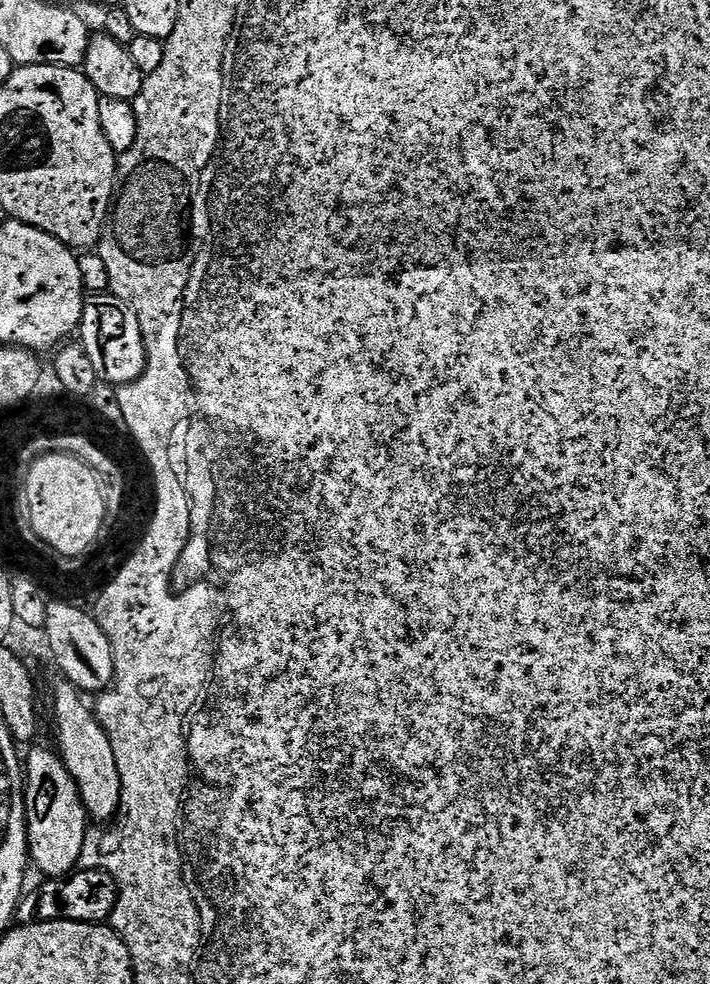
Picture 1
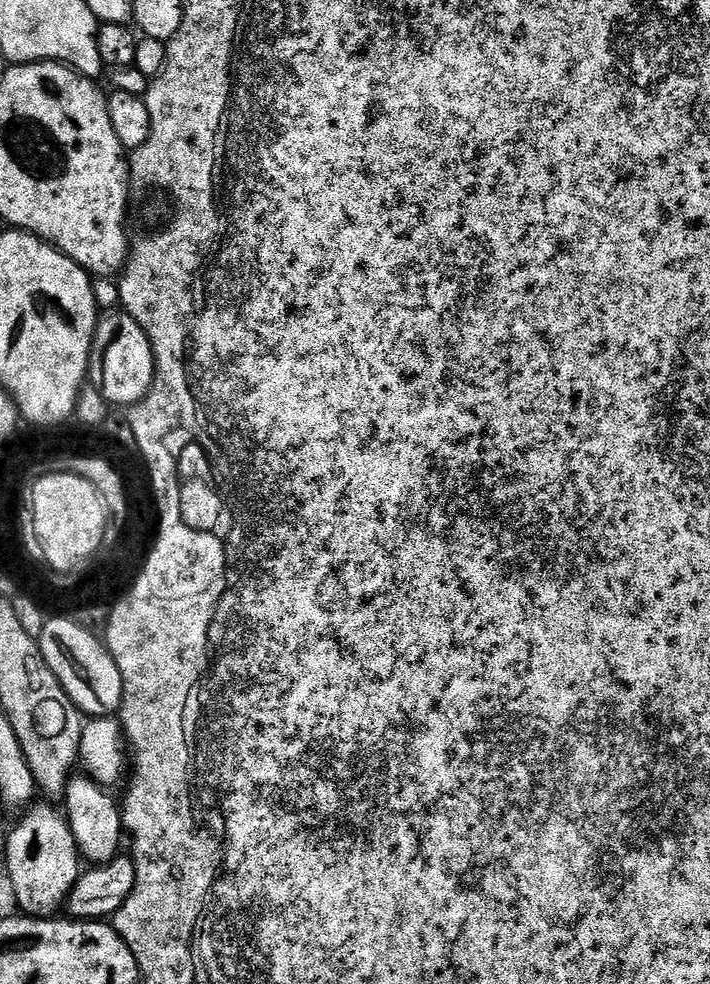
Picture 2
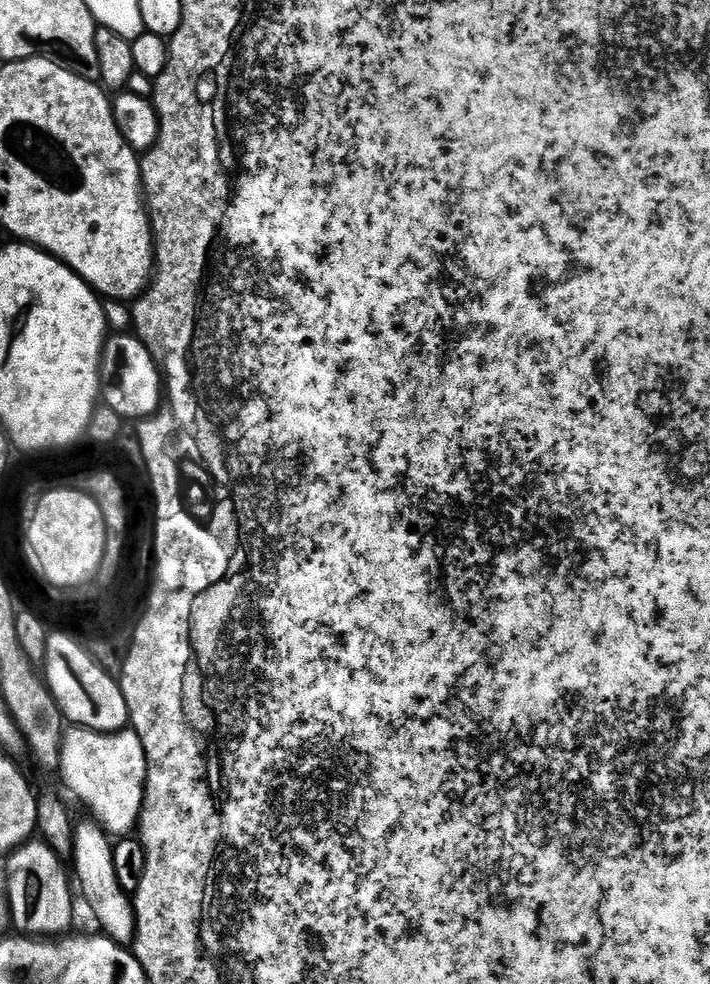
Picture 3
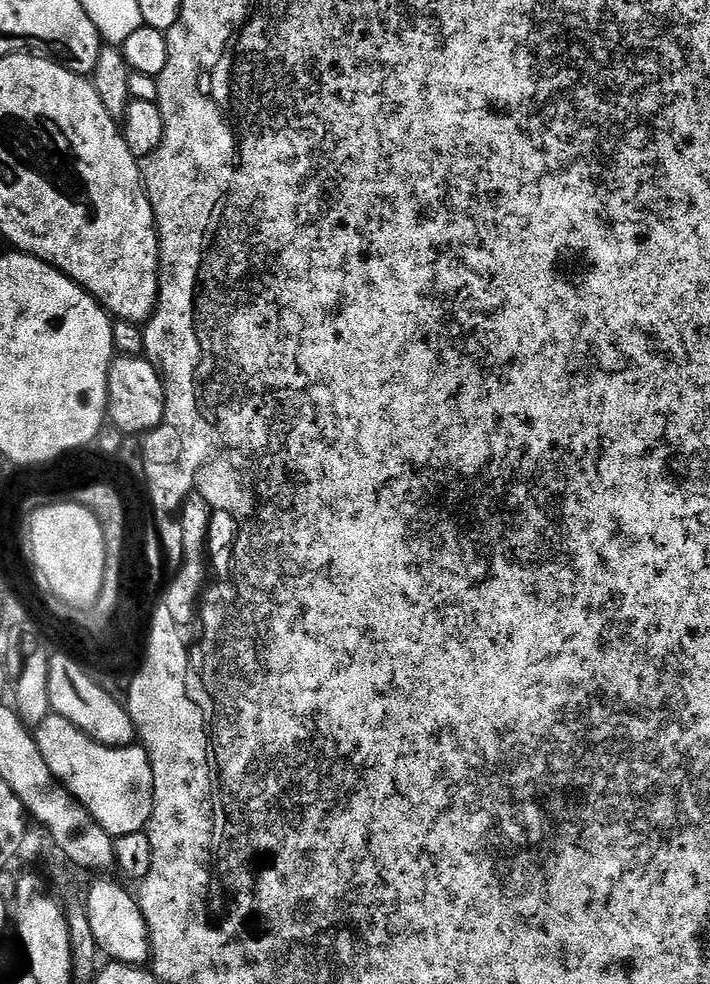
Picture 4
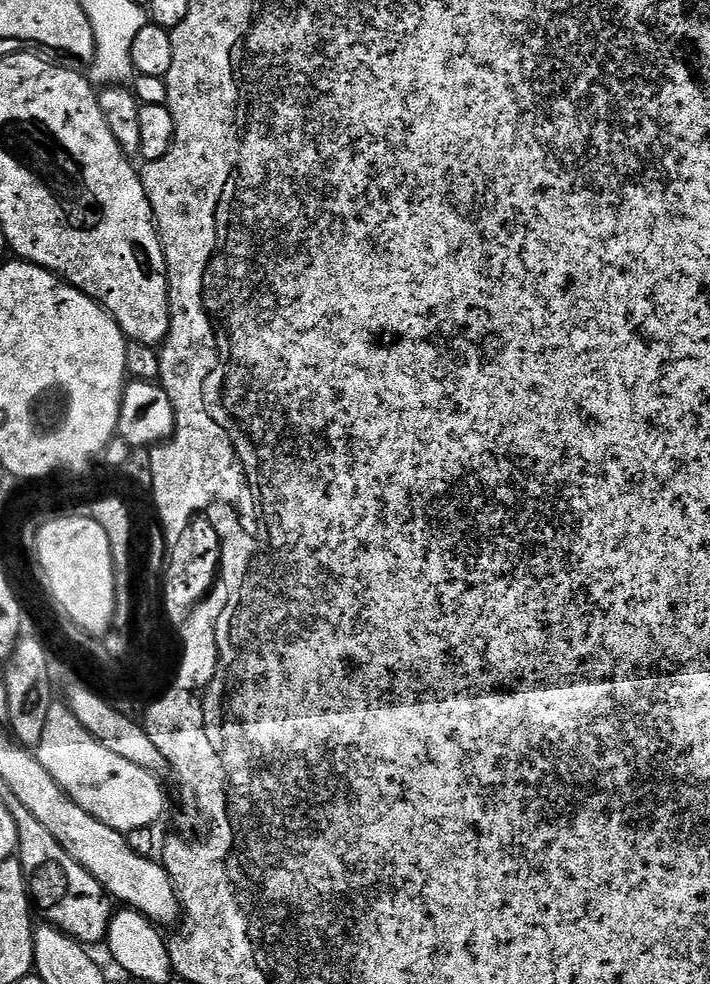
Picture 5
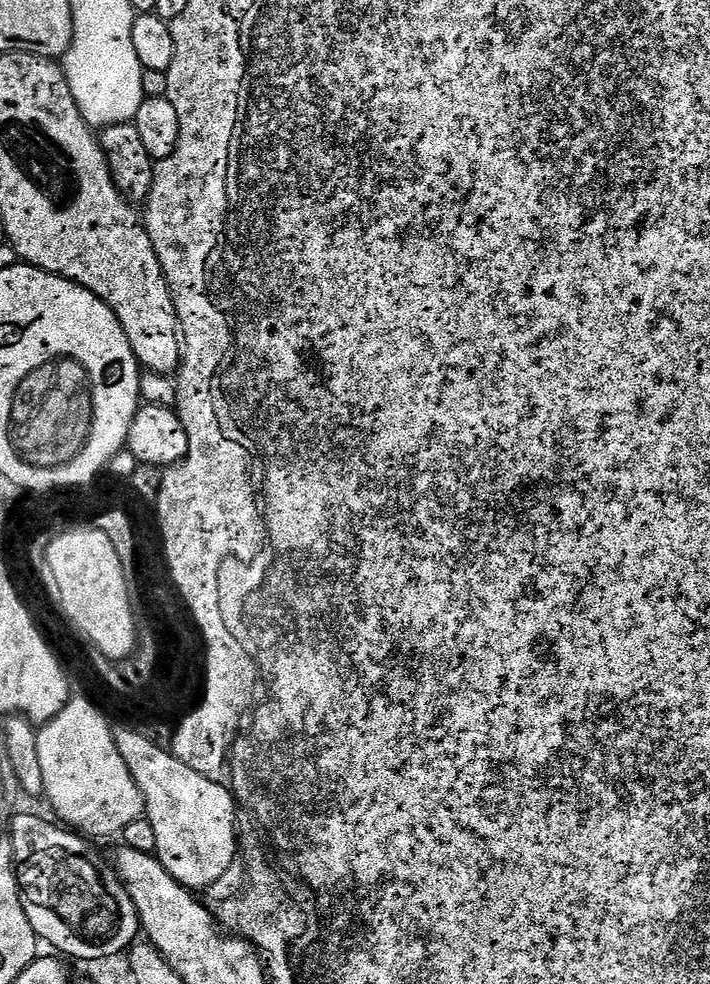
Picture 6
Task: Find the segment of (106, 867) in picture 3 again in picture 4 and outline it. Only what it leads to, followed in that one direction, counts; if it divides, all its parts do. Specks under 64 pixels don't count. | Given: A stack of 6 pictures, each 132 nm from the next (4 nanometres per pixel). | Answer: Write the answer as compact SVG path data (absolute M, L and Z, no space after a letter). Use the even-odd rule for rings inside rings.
M96 880L86 888L86 903L90 927L99 951L109 961L117 964L143 965L149 959L148 927L140 912L137 897L123 888L123 883L115 884L112 880Z

